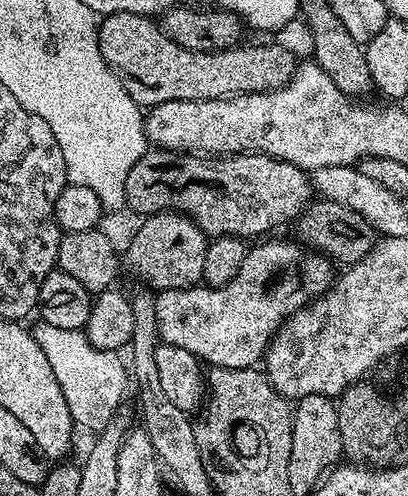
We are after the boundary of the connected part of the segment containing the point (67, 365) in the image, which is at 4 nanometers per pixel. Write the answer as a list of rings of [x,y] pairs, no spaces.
[[[43,319],[33,327],[32,334],[46,359],[50,359],[50,367],[54,367],[54,379],[58,379],[62,395],[66,395],[73,422],[79,428],[81,425],[93,431],[112,424],[128,381],[130,385],[130,373],[125,362],[124,365],[120,362],[121,354],[110,349],[95,349],[81,330],[51,326]]]

